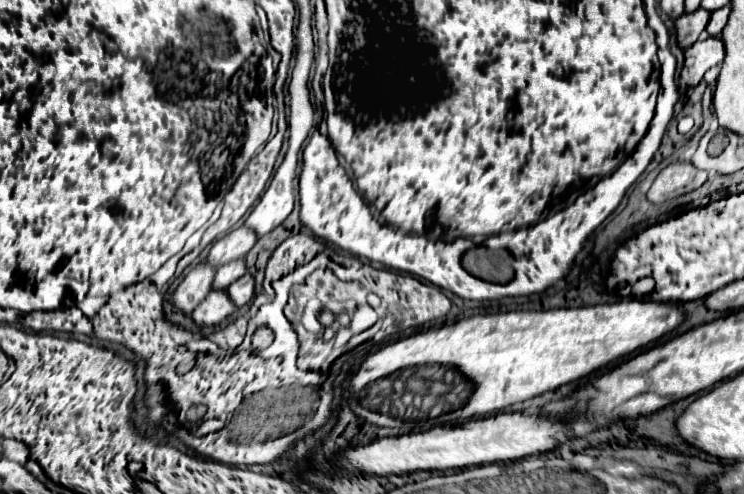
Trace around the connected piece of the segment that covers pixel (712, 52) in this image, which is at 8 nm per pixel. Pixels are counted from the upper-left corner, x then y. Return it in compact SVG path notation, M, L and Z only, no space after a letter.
M718 38L698 40L684 52L684 66L680 72L680 82L688 88L694 88L706 70L724 60L724 44Z

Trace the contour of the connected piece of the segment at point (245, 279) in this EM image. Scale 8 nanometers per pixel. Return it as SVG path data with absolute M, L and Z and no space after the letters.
M244 274L240 280L236 280L234 284L228 286L226 294L230 296L230 300L234 300L236 308L244 306L254 296L254 278L250 274Z

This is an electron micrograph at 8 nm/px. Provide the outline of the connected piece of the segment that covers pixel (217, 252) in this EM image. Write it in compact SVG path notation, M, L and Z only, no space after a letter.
M236 228L232 232L228 232L226 236L222 236L208 252L208 256L204 258L206 264L210 264L212 268L220 268L222 264L234 262L244 258L250 248L256 244L256 234L250 228Z

